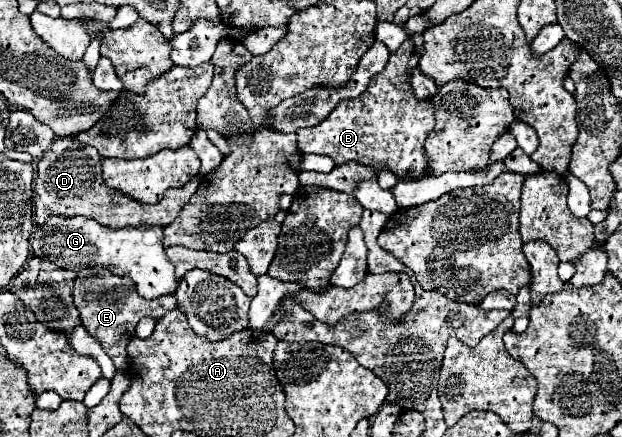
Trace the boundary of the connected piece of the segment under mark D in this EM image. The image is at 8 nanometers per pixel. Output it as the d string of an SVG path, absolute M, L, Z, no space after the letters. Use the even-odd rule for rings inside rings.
M61 137L51 143L45 151L43 159L35 169L35 223L43 225L49 215L83 215L95 219L107 227L149 227L149 225L169 225L181 211L181 207L189 201L189 197L199 187L197 177L191 179L185 187L171 189L163 195L163 199L155 205L139 203L121 191L115 191L105 185L101 171L101 157L95 147L79 143L77 137Z

